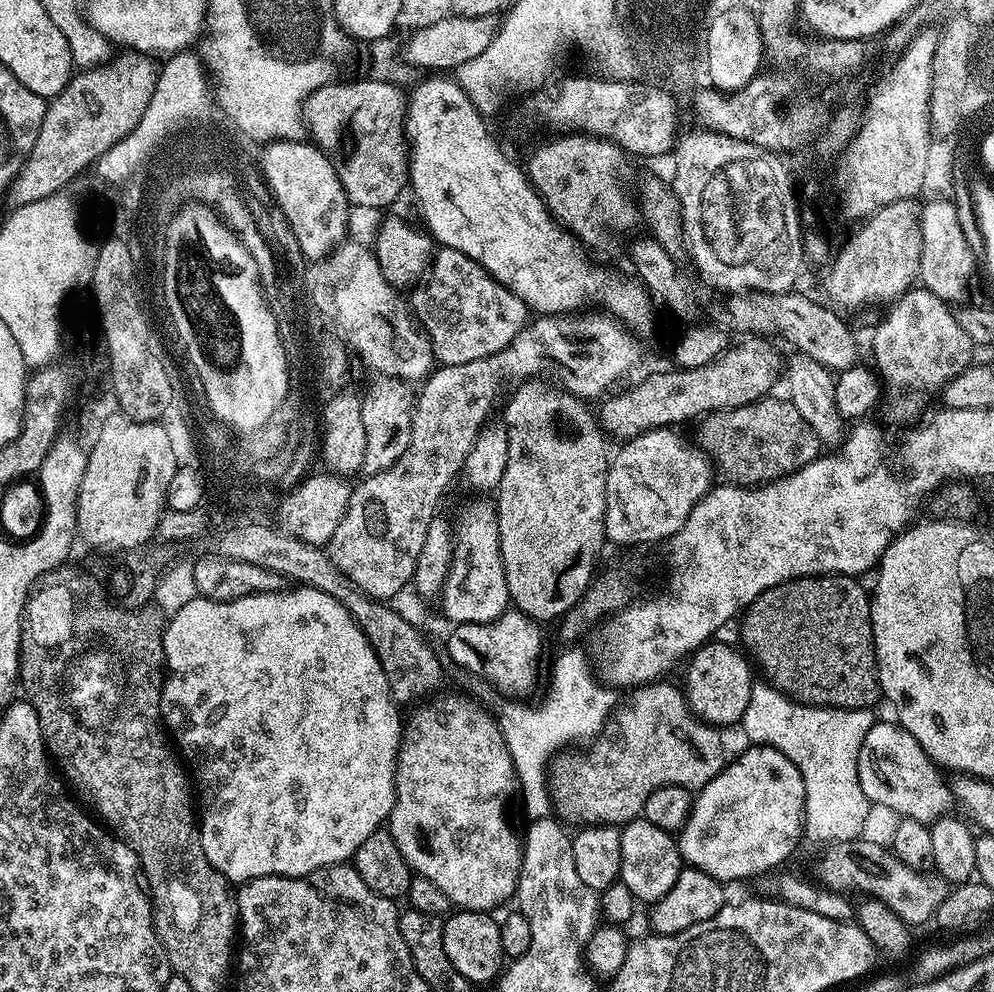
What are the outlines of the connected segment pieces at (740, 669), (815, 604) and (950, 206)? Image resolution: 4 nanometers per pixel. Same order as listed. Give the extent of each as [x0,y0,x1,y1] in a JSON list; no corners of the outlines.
[[682,642,754,726],[742,576,881,709],[919,198,977,301]]

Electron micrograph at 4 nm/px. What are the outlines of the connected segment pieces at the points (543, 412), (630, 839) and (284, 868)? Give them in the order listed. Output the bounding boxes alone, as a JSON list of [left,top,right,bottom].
[[494,390,610,622],[618,818,682,906],[160,586,402,882]]

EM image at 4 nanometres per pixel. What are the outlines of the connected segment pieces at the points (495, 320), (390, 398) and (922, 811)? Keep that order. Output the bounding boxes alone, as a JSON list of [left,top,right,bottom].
[[411,246,530,366],[362,375,414,477],[858,722,953,825]]

